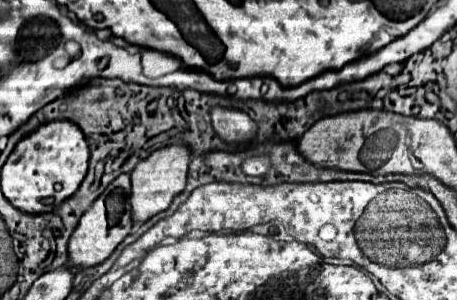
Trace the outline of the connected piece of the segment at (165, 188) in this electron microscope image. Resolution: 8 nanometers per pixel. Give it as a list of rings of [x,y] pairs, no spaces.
[[[172,143],[162,149],[152,151],[146,159],[142,159],[134,171],[130,173],[132,177],[132,191],[130,191],[130,205],[132,205],[132,219],[134,221],[146,221],[152,215],[164,211],[170,207],[172,199],[184,191],[186,187],[186,175],[188,175],[188,165],[192,161],[192,151],[184,143]]]

